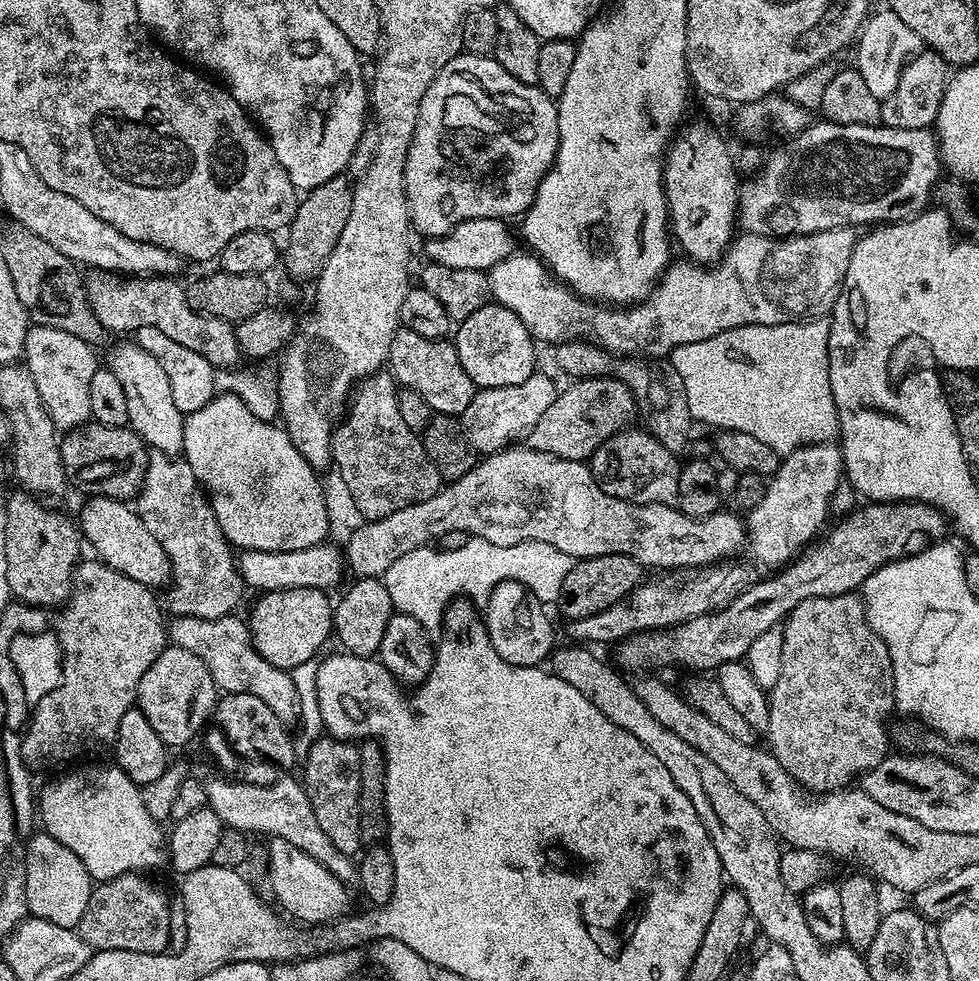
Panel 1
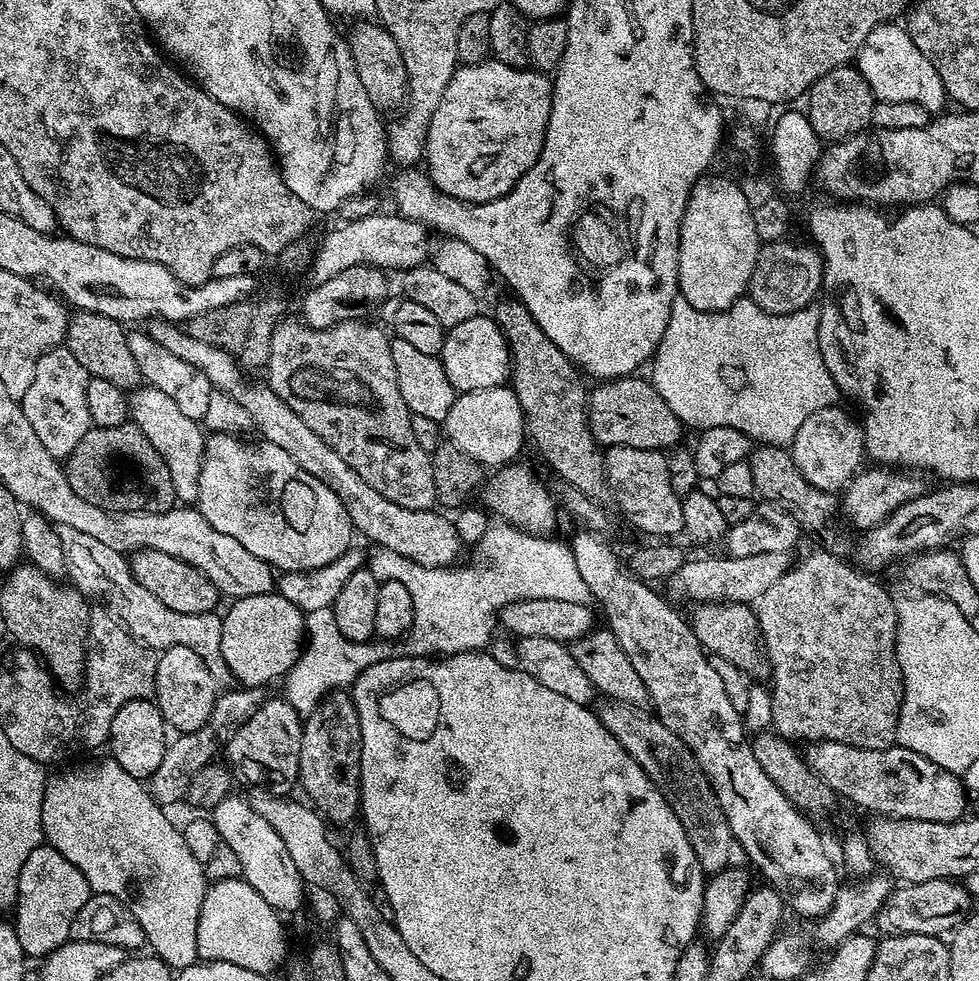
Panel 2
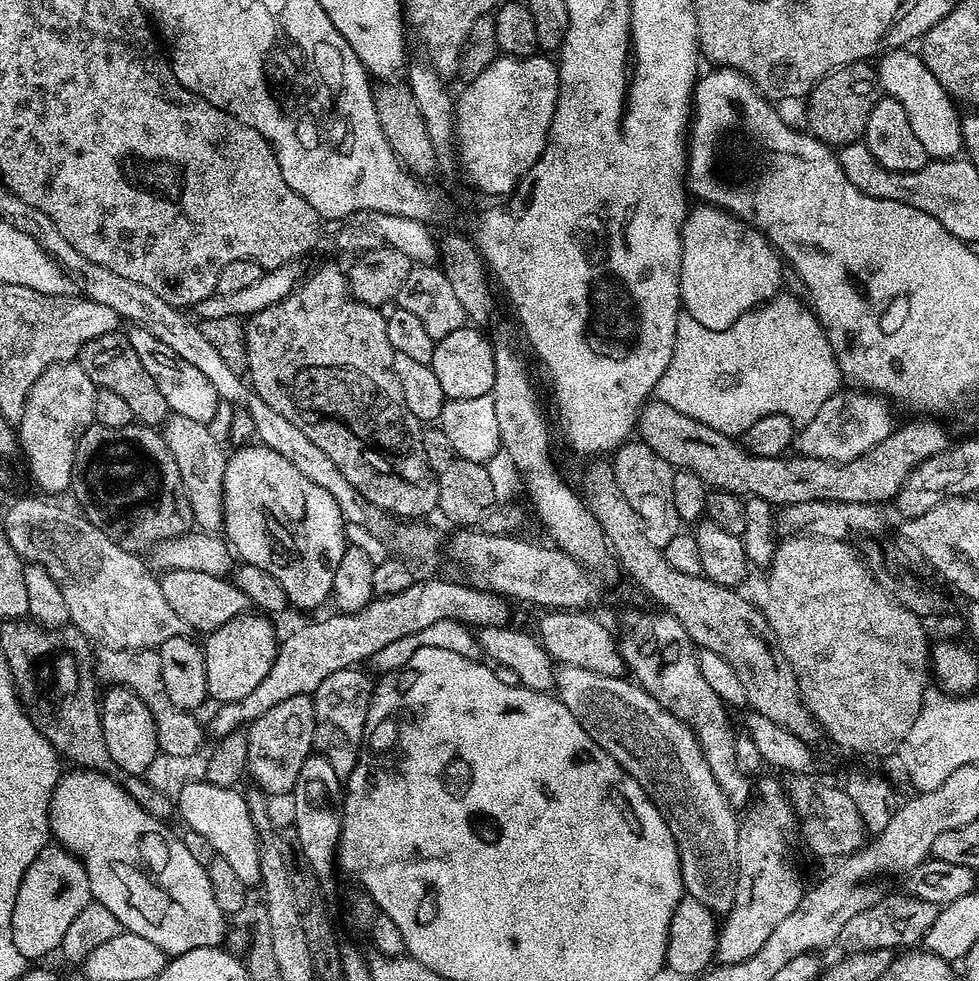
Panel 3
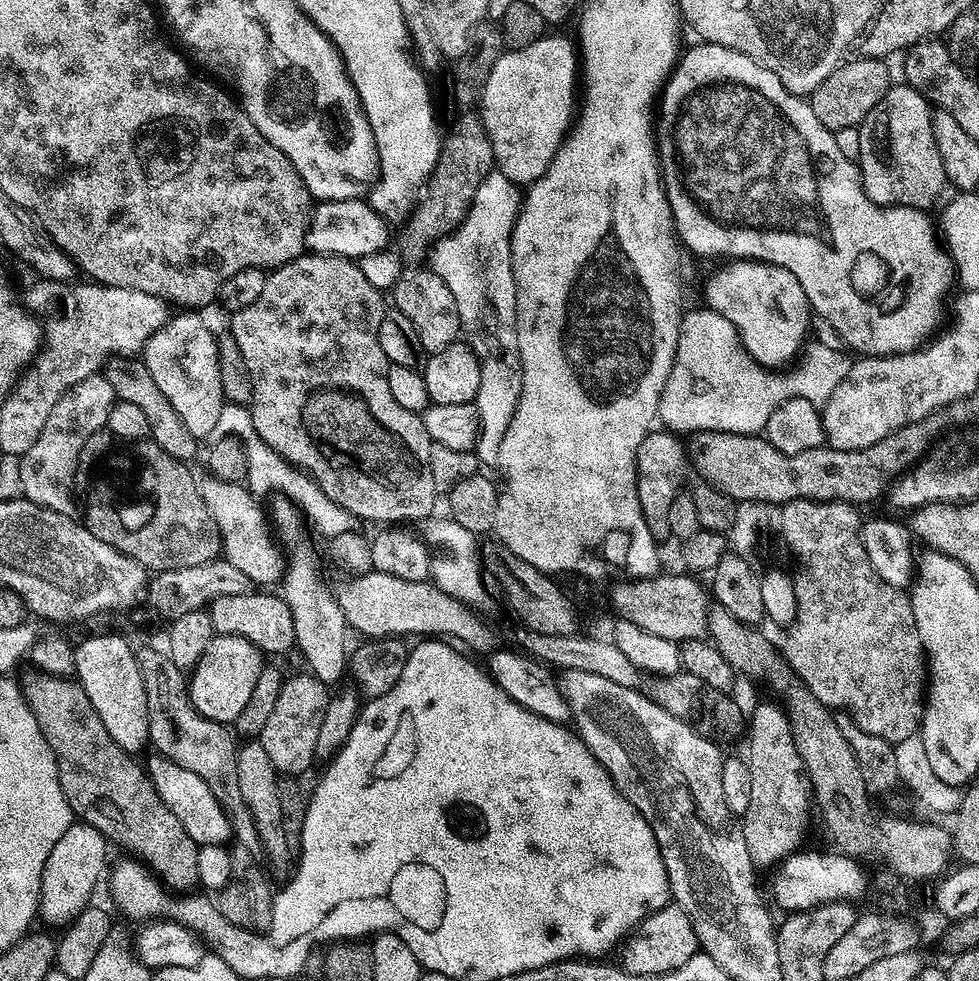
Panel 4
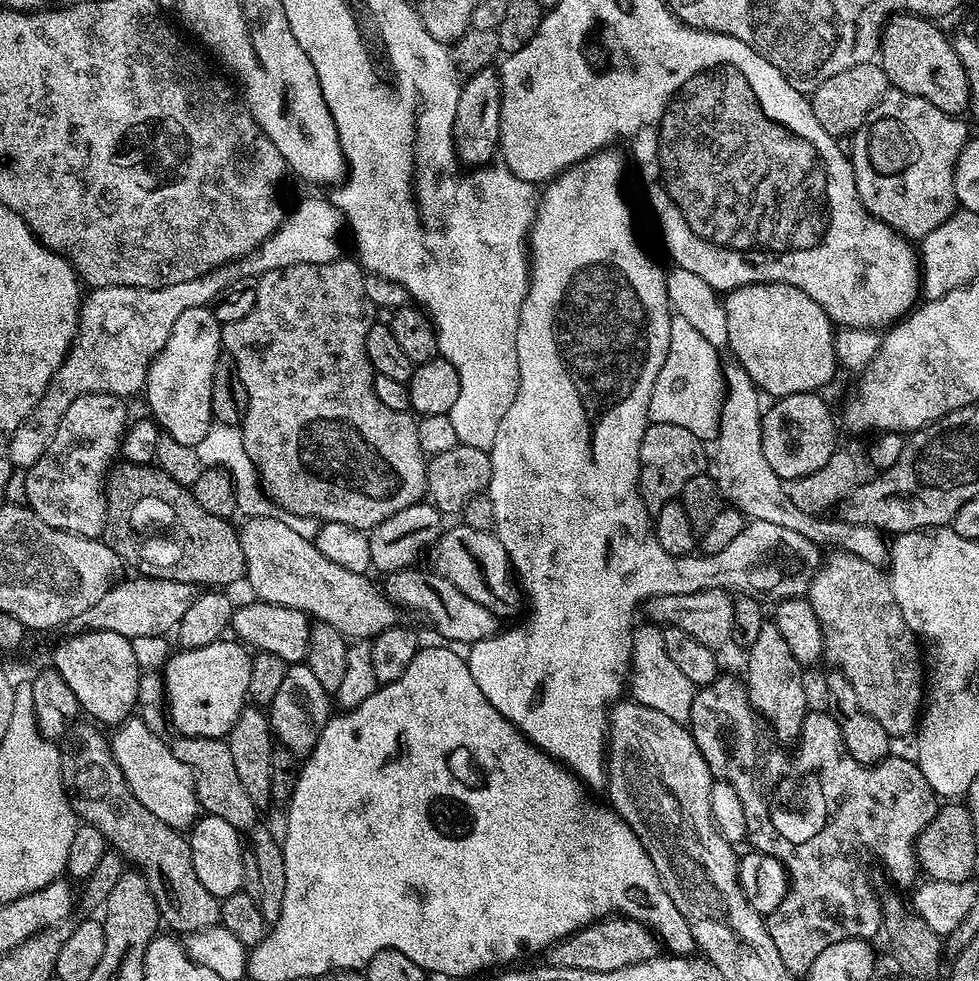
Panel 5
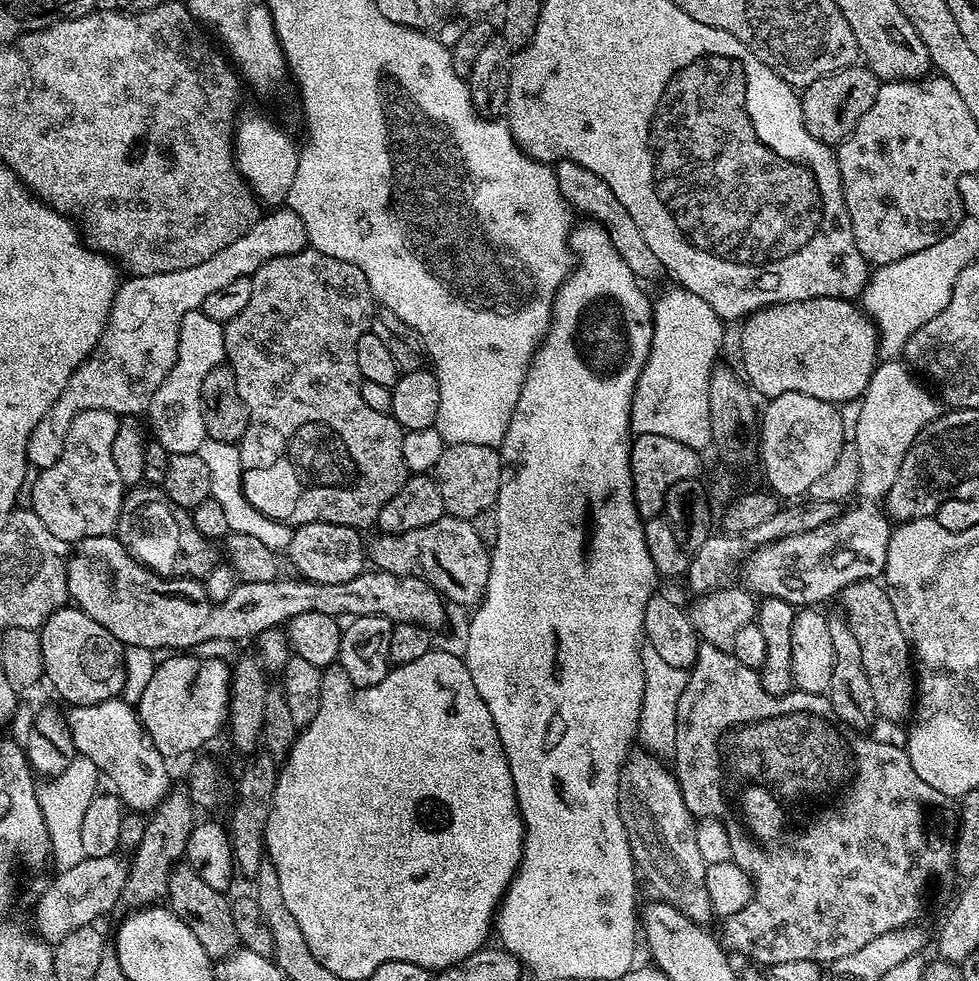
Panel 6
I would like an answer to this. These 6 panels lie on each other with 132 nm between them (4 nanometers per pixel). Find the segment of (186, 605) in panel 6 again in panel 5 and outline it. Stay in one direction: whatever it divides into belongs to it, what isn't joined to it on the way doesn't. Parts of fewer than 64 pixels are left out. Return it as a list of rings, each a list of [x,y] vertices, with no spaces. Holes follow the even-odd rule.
[[[413,566],[387,573],[383,577],[384,584],[382,583],[384,595],[401,609],[409,608],[410,611],[425,616],[432,623],[433,630],[444,639],[441,641],[451,642],[456,646],[461,646],[460,644],[471,646],[477,644],[479,640],[496,635],[497,613],[488,604],[478,603],[471,594],[465,592],[463,588],[454,586],[454,582],[450,582],[439,572],[435,570],[427,572],[420,567]]]

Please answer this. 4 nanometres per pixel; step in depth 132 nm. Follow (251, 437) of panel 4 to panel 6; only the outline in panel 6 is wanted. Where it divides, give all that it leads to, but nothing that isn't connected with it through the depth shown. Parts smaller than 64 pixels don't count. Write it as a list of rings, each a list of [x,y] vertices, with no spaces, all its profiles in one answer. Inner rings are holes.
[[[206,438],[199,447],[197,455],[202,458],[210,471],[211,499],[220,504],[224,511],[230,532],[246,534],[247,537],[257,538],[264,546],[273,552],[285,551],[292,541],[294,530],[291,525],[270,524],[267,518],[256,507],[250,506],[241,485],[241,454],[237,445],[218,442]]]

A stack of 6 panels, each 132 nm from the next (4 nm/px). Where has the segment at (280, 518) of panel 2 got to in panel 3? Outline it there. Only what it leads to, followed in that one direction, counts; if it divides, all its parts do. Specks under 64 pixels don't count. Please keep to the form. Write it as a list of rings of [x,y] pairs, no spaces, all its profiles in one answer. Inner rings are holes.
[[[251,442],[237,447],[228,456],[226,474],[222,482],[224,491],[224,527],[226,540],[234,549],[235,555],[245,564],[253,564],[266,570],[282,586],[287,603],[296,608],[316,608],[323,600],[327,601],[334,586],[334,570],[342,562],[346,547],[344,539],[345,518],[338,502],[322,490],[294,462],[286,462],[282,454],[265,448],[259,442]]]

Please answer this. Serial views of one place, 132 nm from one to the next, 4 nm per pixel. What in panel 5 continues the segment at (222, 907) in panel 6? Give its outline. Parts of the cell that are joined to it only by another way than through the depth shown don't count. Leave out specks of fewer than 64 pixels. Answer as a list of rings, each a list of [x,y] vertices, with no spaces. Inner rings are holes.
[[[73,723],[58,740],[62,782],[77,817],[97,828],[105,841],[143,874],[154,894],[161,921],[169,924],[173,933],[187,934],[217,927],[221,901],[198,879],[194,861],[190,858],[187,835],[166,826],[162,818],[154,818],[154,814],[134,798],[118,762],[114,762],[109,739],[99,732],[101,729],[95,723],[80,723]]]

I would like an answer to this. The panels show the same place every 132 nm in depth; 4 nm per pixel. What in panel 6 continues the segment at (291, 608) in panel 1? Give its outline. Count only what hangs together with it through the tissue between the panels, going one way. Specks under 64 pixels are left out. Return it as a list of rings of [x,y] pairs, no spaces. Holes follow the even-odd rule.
[[[172,654],[169,660],[161,659],[156,665],[150,683],[142,690],[138,705],[138,715],[154,746],[166,758],[184,756],[196,752],[203,744],[208,744],[220,732],[220,727],[228,719],[230,703],[230,668],[223,660],[215,660],[199,654]]]

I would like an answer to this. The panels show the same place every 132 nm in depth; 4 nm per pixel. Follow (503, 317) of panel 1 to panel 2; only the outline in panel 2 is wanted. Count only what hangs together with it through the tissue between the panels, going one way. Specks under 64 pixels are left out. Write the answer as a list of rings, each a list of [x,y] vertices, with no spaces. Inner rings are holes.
[[[484,315],[466,318],[466,322],[458,322],[458,326],[444,333],[439,358],[446,370],[446,378],[450,378],[450,386],[454,386],[457,393],[499,388],[509,379],[512,371],[512,356],[508,352],[506,338],[495,319]]]

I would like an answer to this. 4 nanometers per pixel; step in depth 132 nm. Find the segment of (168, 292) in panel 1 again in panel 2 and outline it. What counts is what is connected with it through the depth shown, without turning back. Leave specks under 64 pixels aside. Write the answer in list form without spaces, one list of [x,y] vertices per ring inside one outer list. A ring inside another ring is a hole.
[[[152,318],[147,321],[146,331],[158,346],[166,346],[170,354],[182,358],[182,362],[190,362],[198,370],[206,374],[212,383],[213,389],[219,389],[232,397],[233,402],[241,409],[248,411],[250,419],[256,423],[256,428],[261,432],[263,439],[274,446],[282,446],[306,474],[314,474],[318,482],[322,482],[334,494],[338,494],[338,502],[346,506],[346,514],[350,518],[353,529],[360,532],[368,540],[373,540],[380,548],[389,548],[394,554],[402,558],[410,558],[427,568],[446,568],[457,563],[460,556],[462,543],[455,529],[453,521],[443,516],[440,510],[410,510],[406,506],[398,506],[398,502],[390,502],[390,498],[382,498],[370,482],[366,482],[346,462],[342,462],[342,454],[331,448],[267,383],[254,384],[244,380],[246,372],[241,367],[239,359],[233,353],[222,350],[218,346],[210,346],[210,342],[198,342],[179,323],[170,320]]]

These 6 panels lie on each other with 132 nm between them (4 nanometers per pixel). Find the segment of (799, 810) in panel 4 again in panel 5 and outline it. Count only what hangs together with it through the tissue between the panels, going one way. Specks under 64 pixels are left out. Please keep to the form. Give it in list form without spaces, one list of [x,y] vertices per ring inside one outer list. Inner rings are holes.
[[[766,622],[762,626],[758,639],[753,644],[747,645],[746,652],[748,652],[748,680],[746,679],[748,703],[757,716],[766,721],[767,727],[768,724],[772,727],[773,734],[782,743],[791,745],[800,739],[804,718],[810,711],[808,692],[804,689],[805,669],[795,660],[778,626],[772,622]]]

